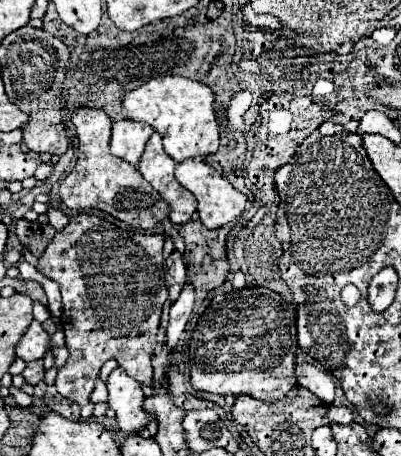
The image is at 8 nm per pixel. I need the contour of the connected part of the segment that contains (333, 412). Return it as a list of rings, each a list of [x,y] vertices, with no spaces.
[[[329,407],[329,419],[333,423],[353,423],[355,415],[349,407]]]

